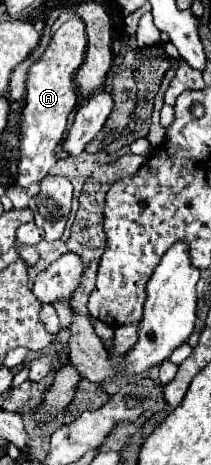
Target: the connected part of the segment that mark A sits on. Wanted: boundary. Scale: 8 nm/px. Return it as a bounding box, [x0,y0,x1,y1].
[19,16,87,186]

